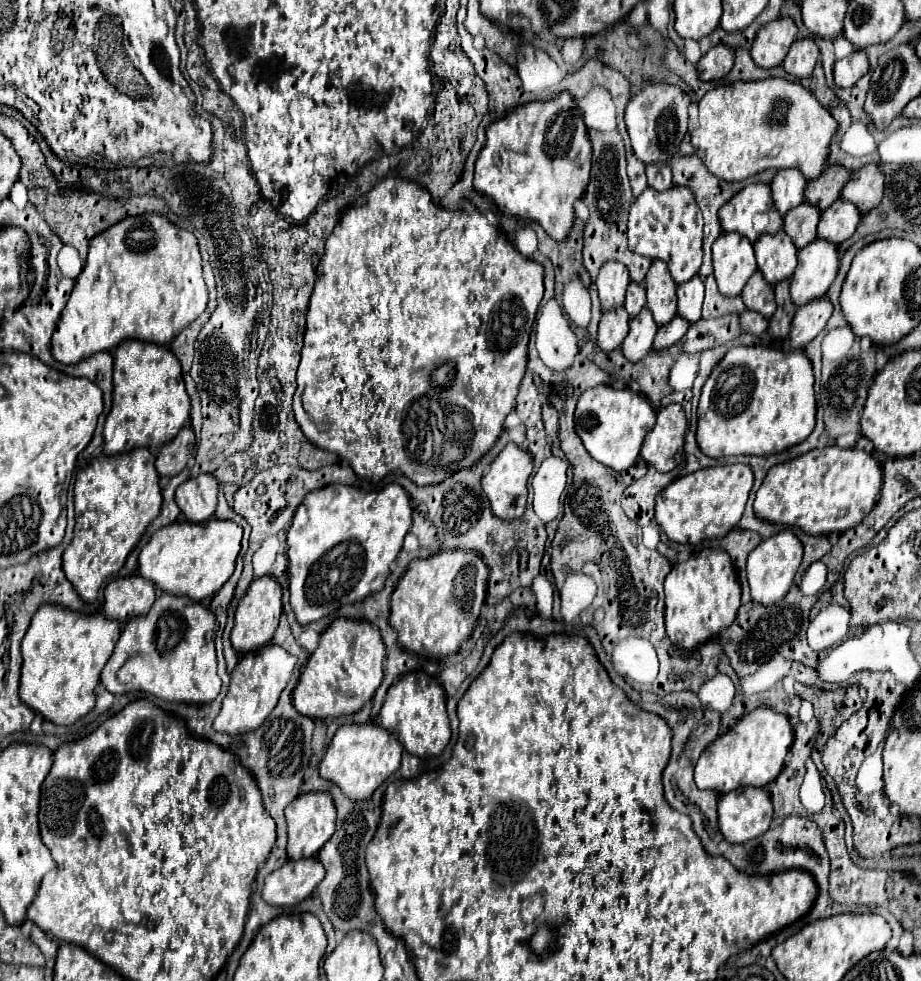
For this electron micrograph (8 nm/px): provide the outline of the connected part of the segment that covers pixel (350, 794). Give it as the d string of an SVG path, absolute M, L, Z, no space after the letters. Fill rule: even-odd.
M345 724L335 732L319 764L319 772L321 778L339 786L347 798L367 800L399 768L401 752L403 746L379 724Z

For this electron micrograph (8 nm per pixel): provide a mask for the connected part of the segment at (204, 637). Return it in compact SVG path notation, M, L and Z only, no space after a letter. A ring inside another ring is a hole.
M161 594L149 614L125 624L117 646L101 670L101 684L111 694L143 690L167 702L207 704L221 690L215 658L217 620L209 608L187 596Z

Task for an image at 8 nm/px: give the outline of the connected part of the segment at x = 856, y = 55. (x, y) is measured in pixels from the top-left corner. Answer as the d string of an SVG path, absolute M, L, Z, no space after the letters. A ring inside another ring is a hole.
M855 50L849 56L841 58L833 66L833 80L839 88L853 86L861 76L869 72L869 60L863 50Z

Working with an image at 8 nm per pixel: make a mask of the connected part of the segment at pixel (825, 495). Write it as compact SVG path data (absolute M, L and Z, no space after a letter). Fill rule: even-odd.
M835 444L815 448L791 462L777 464L757 490L753 510L771 524L797 526L805 534L831 534L847 514L869 514L881 490L881 468L865 450L839 448Z

